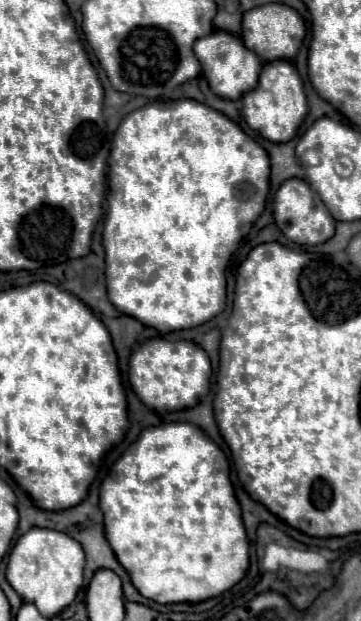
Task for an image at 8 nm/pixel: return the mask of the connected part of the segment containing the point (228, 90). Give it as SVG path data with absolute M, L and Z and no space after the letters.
M213 31L211 35L201 37L193 49L197 53L197 59L201 61L211 91L221 99L237 101L241 93L247 93L249 89L253 89L253 85L257 85L261 61L251 49L245 49L243 41L237 35L231 35L227 31Z

